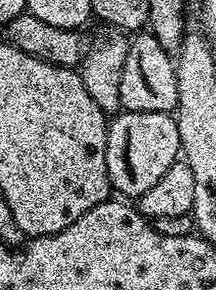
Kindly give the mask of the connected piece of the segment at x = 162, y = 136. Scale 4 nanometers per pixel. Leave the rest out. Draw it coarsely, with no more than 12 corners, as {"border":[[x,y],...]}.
{"border":[[121,111],[106,142],[108,181],[138,198],[177,163],[178,120]]}

